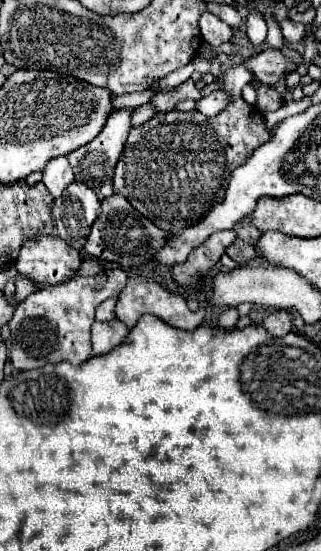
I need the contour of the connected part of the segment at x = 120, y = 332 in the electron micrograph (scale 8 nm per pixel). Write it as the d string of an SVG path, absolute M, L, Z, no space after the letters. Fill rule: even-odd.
M118 318L108 322L94 322L92 324L92 346L94 354L104 354L118 346L128 336L128 328Z

